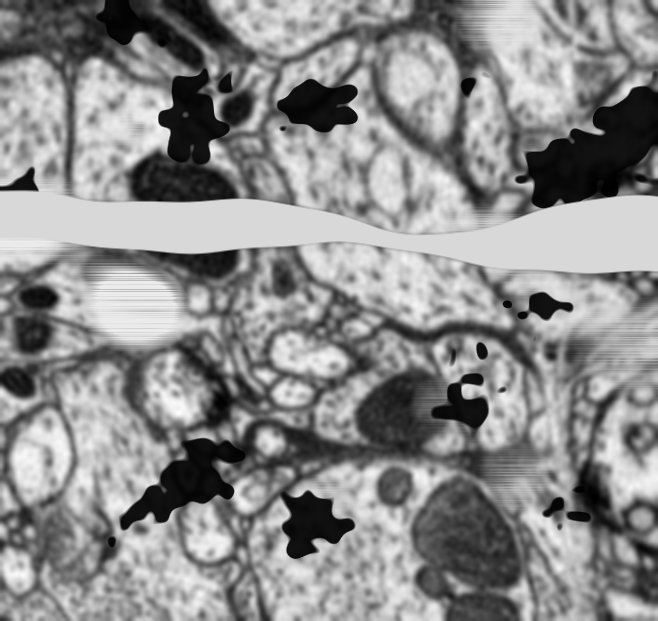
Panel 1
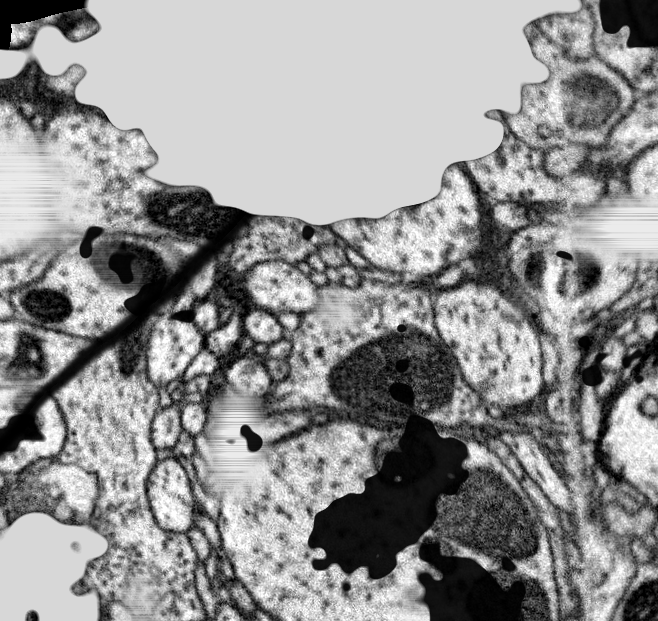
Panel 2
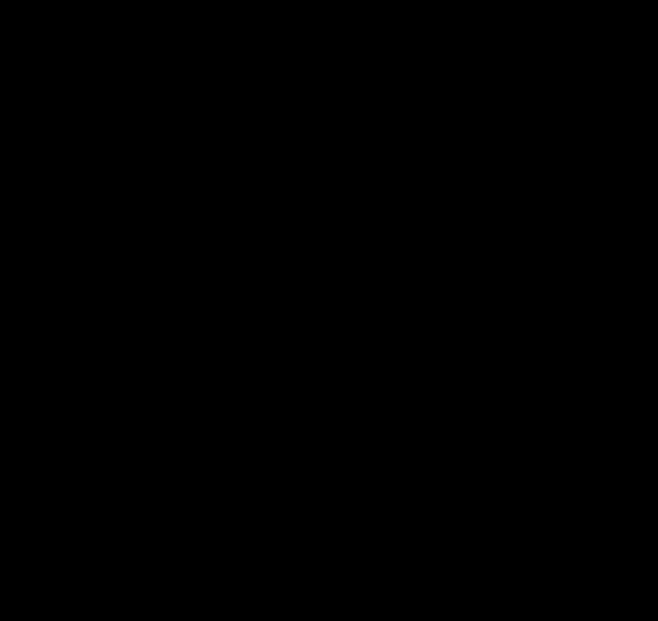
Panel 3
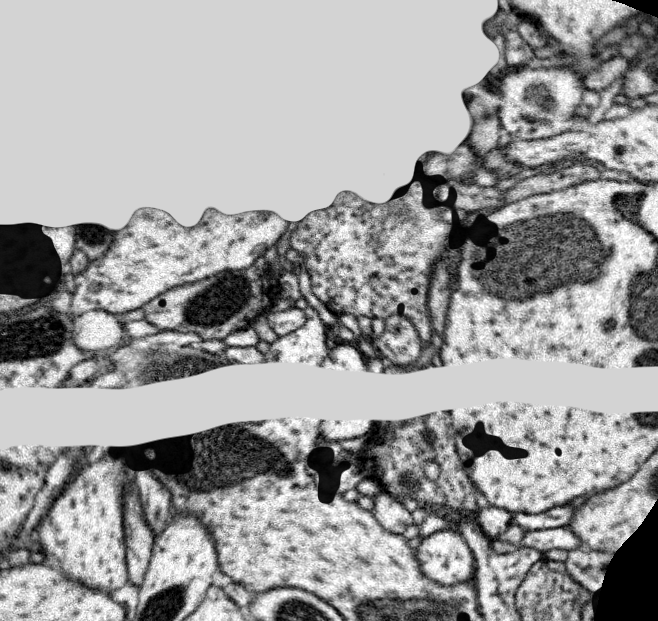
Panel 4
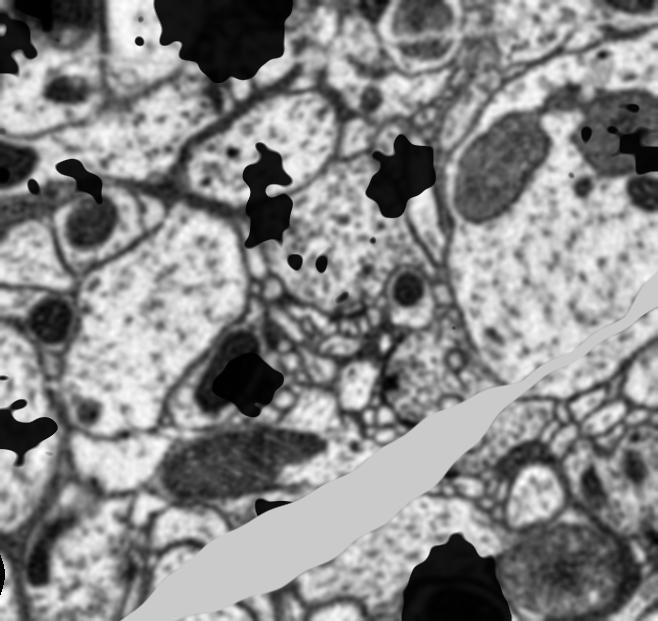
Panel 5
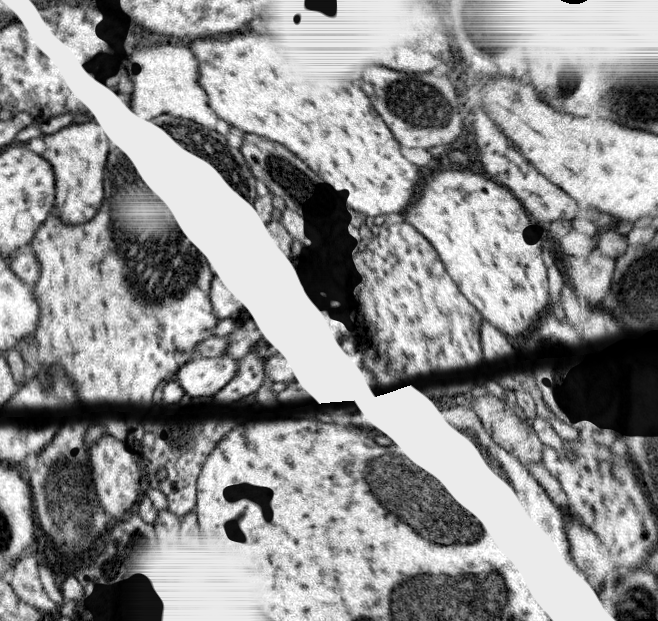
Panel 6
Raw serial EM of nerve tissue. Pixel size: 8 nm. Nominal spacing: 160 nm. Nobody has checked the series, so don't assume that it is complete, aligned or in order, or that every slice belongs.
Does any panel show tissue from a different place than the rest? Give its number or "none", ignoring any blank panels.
none

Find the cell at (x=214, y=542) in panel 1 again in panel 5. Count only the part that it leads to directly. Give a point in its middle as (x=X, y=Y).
(x=535, y=493)

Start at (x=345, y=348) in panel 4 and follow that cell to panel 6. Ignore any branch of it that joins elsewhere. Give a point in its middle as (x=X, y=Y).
(x=203, y=378)

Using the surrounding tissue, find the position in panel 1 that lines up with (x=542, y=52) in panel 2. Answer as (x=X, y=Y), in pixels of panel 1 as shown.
(x=556, y=29)

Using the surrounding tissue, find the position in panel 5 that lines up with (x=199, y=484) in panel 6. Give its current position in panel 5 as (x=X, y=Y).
(x=535, y=398)

